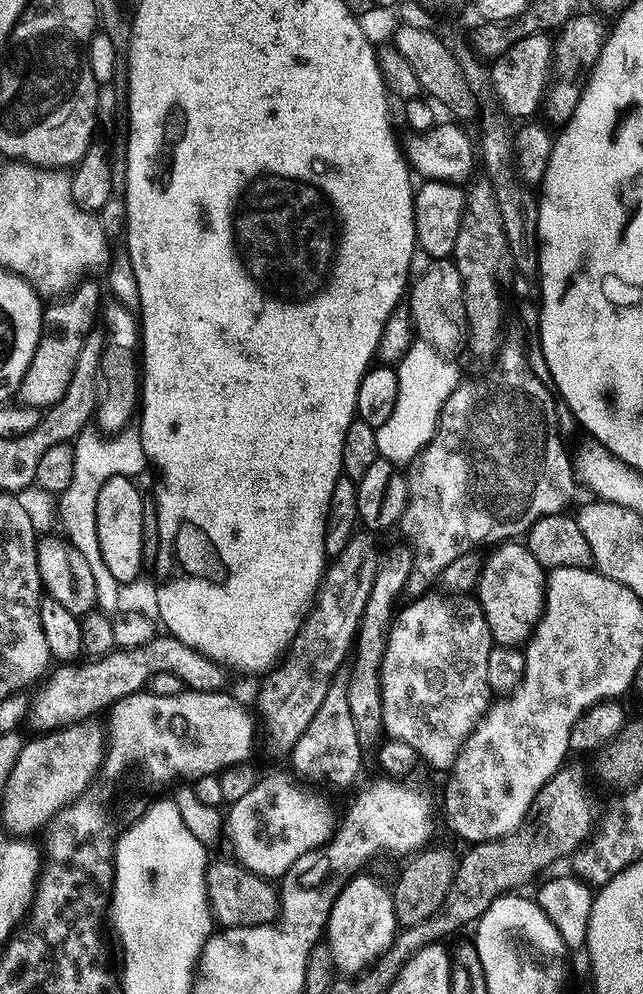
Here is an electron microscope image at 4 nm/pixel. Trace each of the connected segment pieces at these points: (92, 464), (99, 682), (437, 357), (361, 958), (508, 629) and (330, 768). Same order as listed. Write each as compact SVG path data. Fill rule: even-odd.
M89 426L76 436L72 445L74 448L73 477L66 490L59 493L58 520L63 537L84 556L92 570L96 582L97 609L108 615L115 615L121 609L120 592L122 586L106 567L99 547L97 530L97 504L99 491L104 482L112 477L137 477L144 468L147 469L147 456L137 433L129 430L116 434L116 437L104 442L103 438Z
M158 634L150 642L146 642L146 646L138 646L137 648L116 648L102 656L93 659L88 664L80 664L81 662L64 662L59 665L57 672L52 677L47 677L48 682L41 688L40 694L33 697L30 706L31 723L36 723L40 730L49 730L59 728L65 724L71 724L72 721L82 720L84 717L91 717L96 710L105 707L111 707L122 698L126 698L130 694L141 691L152 679L154 674L174 674L178 678L182 678L185 689L194 692L218 692L225 687L224 684L228 680L228 676L224 673L225 665L218 659L212 659L206 653L202 653L197 648L183 644L179 638L171 634Z
M414 339L404 352L400 364L395 365L398 378L398 402L394 402L394 414L376 429L376 451L385 460L397 466L411 465L434 438L440 425L440 412L444 404L462 383L456 364L435 345L424 339Z
M357 874L346 881L334 906L326 912L326 943L332 949L337 969L344 974L357 973L372 964L392 945L398 931L389 885L364 875Z
M500 542L496 548L482 560L480 577L476 581L474 589L478 597L480 608L484 612L484 620L490 626L490 634L493 641L498 644L523 645L531 636L533 628L540 620L540 614L544 609L544 586L546 583L546 569L544 565L534 558L534 554L524 542Z
M332 683L330 690L326 690L326 698L322 698L322 706L318 706L318 714L310 718L310 726L306 726L302 738L291 745L292 764L296 767L297 777L300 775L308 780L325 780L336 788L344 788L355 782L360 772L362 745L347 701L347 688L347 683Z

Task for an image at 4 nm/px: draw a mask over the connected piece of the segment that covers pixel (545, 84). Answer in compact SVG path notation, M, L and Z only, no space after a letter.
M537 34L514 42L499 56L490 68L490 88L496 91L500 106L509 117L532 118L541 111L550 87L550 73L554 68L554 40L551 35Z

